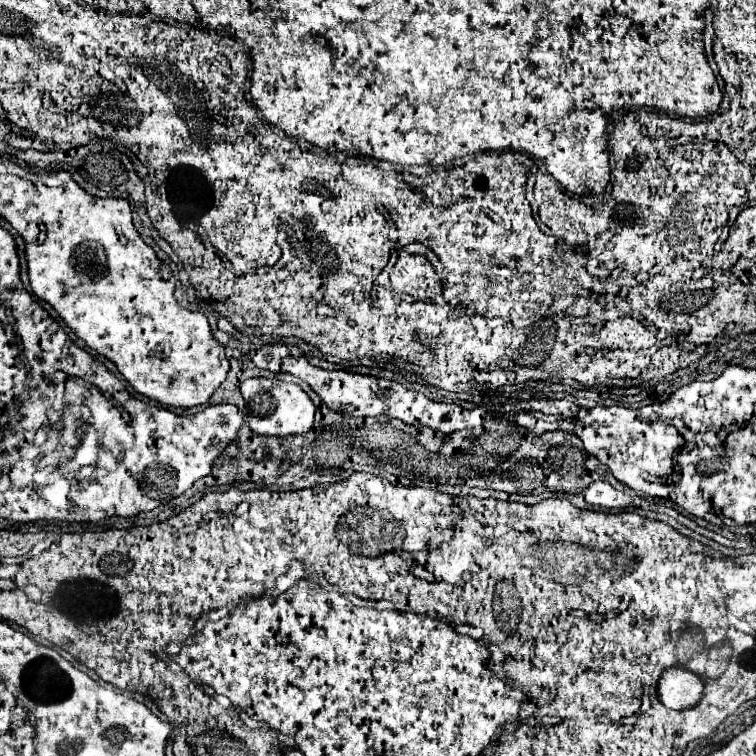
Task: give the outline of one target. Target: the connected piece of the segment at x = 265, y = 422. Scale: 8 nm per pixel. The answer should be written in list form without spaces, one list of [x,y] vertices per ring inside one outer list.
[[[258,376],[258,378],[244,380],[240,390],[242,390],[244,402],[246,402],[246,408],[244,408],[246,422],[256,434],[288,436],[288,434],[304,434],[312,428],[316,406],[298,384]]]

